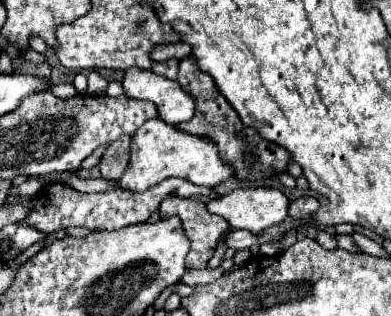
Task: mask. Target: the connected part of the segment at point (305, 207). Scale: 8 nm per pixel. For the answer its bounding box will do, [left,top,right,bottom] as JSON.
[290,196,320,220]

